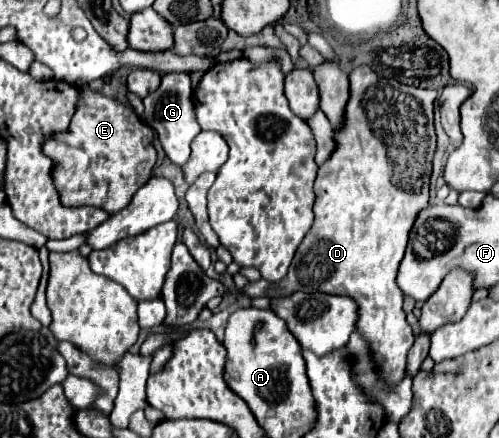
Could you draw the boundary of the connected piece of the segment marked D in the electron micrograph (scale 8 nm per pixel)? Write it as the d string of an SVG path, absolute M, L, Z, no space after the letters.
M366 64L350 72L350 98L344 108L344 122L340 128L334 130L336 148L330 154L330 158L318 168L318 178L314 182L316 218L312 228L304 236L302 244L298 246L288 274L278 284L250 282L240 292L250 298L254 296L284 298L298 290L310 288L310 292L326 292L326 294L354 298L358 302L358 314L360 314L356 328L370 342L380 372L388 382L392 382L392 380L400 380L400 372L404 372L406 368L406 354L414 344L414 332L406 322L406 314L402 310L404 294L396 284L396 272L404 256L412 224L416 222L420 210L428 206L432 158L436 150L436 132L434 132L432 116L434 116L434 100L438 92L404 86L398 80L392 82L392 86L382 78L378 82L376 80L378 74Z

